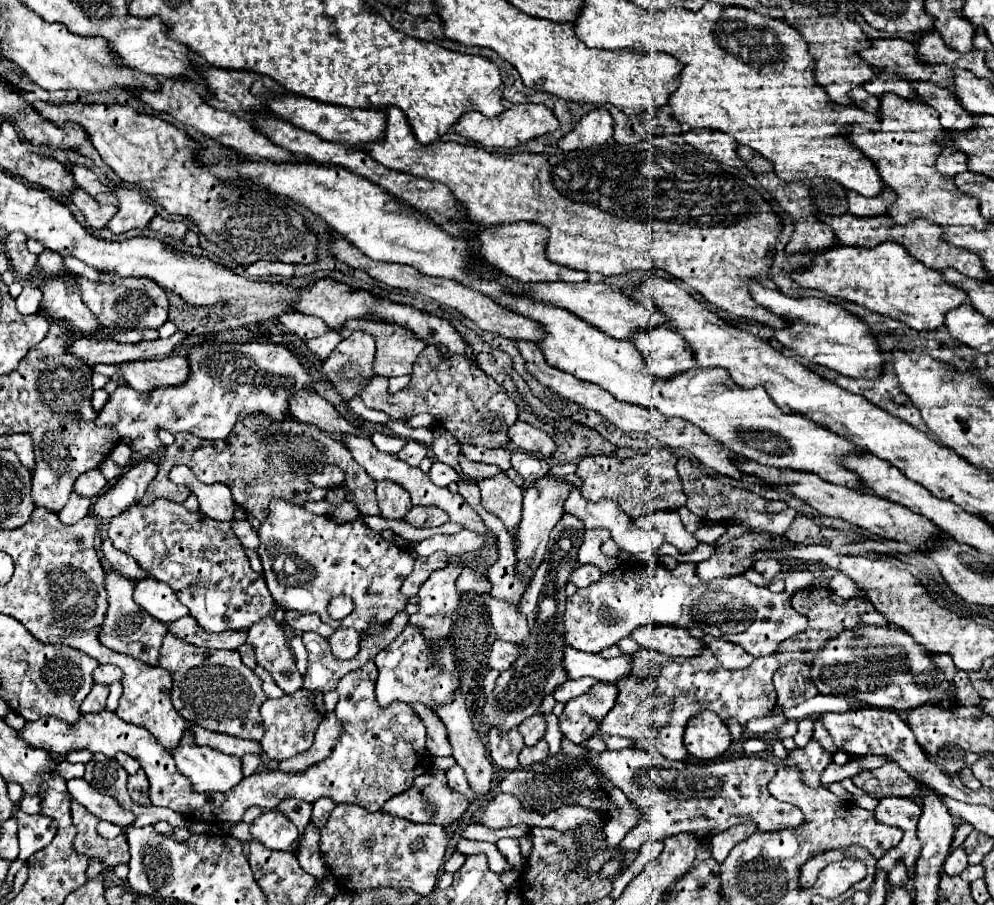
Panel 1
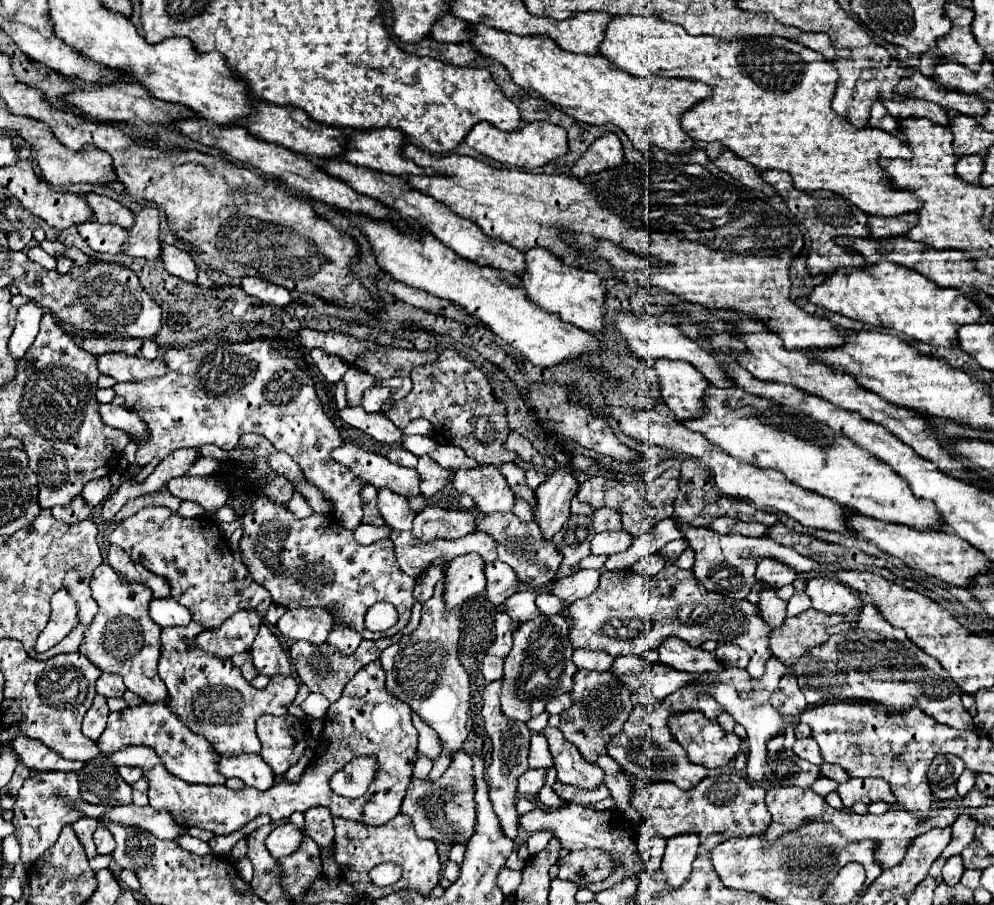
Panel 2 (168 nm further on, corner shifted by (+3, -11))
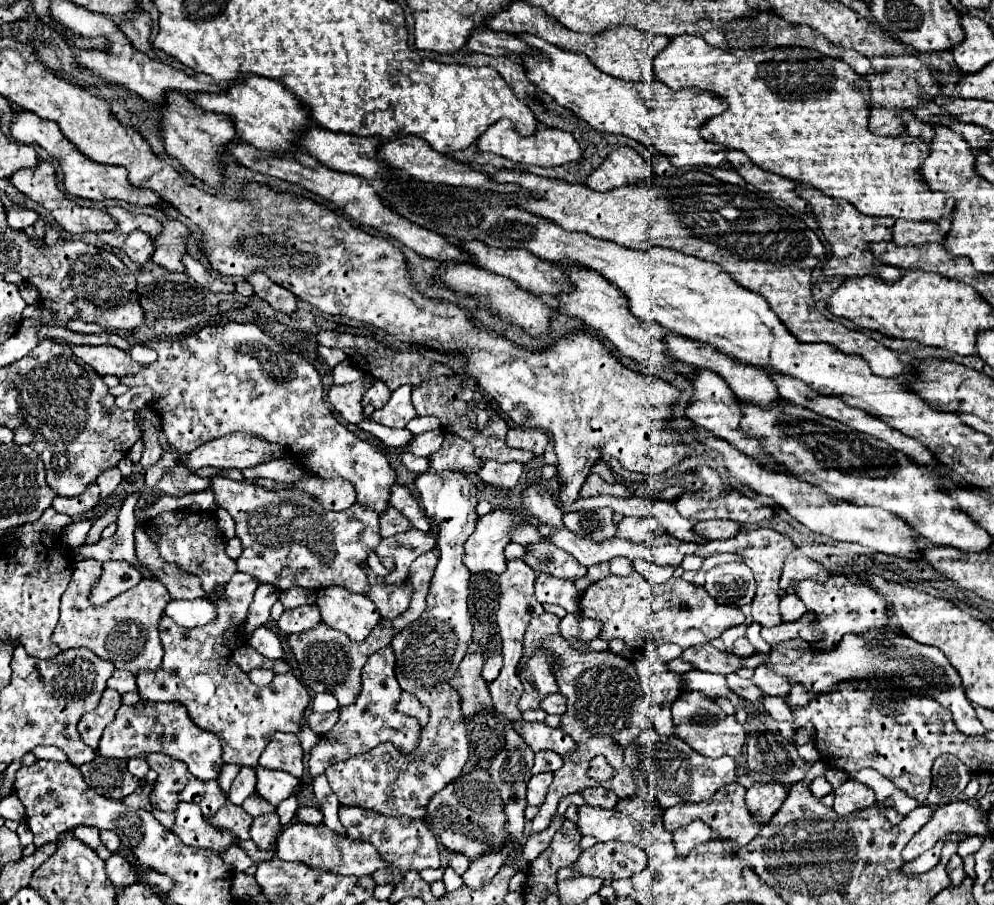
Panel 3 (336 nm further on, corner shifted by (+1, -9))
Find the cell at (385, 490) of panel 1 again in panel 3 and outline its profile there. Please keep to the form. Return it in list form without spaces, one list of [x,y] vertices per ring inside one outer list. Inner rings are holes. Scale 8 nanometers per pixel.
[[[395,483],[395,485],[391,487],[389,503],[391,503],[399,513],[403,513],[403,515],[411,521],[411,525],[413,525],[415,529],[429,529],[429,519],[427,519],[425,511],[423,511],[421,505],[413,499],[413,495],[409,493],[407,487]]]

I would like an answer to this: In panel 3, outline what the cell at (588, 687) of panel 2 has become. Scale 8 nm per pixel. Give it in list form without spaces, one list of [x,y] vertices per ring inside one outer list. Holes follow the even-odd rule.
[[[543,613],[531,619],[527,627],[527,633],[523,639],[523,657],[517,665],[519,669],[525,665],[525,659],[531,655],[531,651],[539,643],[543,643],[559,661],[555,677],[557,677],[559,693],[567,697],[567,711],[561,717],[559,729],[563,729],[567,735],[573,737],[579,751],[575,757],[563,759],[565,761],[563,773],[553,773],[553,783],[551,783],[551,789],[547,791],[545,803],[539,807],[539,813],[531,821],[531,835],[541,833],[549,827],[549,821],[553,819],[557,811],[557,803],[561,801],[561,797],[567,797],[569,793],[577,793],[587,787],[605,787],[605,789],[615,791],[619,799],[625,799],[625,797],[631,797],[635,791],[641,791],[643,789],[641,781],[635,781],[633,773],[627,767],[623,767],[623,749],[631,743],[635,735],[651,727],[651,719],[639,713],[639,705],[643,703],[645,693],[641,689],[635,665],[629,659],[623,659],[611,651],[581,653],[581,651],[571,649],[559,633],[559,617],[551,613]],[[597,755],[603,755],[607,763],[615,769],[615,775],[609,781],[597,783],[595,779],[587,775],[591,767],[591,759]]]

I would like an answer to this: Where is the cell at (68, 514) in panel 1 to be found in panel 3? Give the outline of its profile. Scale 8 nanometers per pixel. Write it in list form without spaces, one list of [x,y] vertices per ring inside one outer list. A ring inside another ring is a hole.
[[[91,483],[79,497],[55,497],[53,509],[57,513],[65,513],[69,517],[81,517],[87,511],[91,511],[99,503],[99,487],[97,483]]]

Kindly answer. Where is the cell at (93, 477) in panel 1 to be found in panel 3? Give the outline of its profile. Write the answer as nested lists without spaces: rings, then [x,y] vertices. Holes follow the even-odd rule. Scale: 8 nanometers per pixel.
[[[117,467],[103,471],[103,473],[97,477],[97,485],[99,485],[99,489],[101,489],[101,499],[109,497],[109,495],[117,489],[119,483],[121,483],[121,473],[119,473]]]

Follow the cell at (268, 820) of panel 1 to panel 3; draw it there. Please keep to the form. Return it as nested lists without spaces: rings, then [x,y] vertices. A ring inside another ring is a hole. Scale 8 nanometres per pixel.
[[[289,823],[277,837],[275,855],[283,861],[301,861],[301,863],[307,863],[309,867],[329,869],[339,875],[371,875],[383,865],[383,859],[379,857],[375,849],[371,849],[369,843],[351,841],[349,837],[341,839],[325,825],[313,827],[307,823]]]

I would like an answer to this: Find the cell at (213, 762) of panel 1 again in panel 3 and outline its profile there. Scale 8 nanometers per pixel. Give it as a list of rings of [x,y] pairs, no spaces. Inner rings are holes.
[[[139,701],[135,705],[121,705],[117,717],[111,725],[107,725],[101,741],[99,741],[99,755],[103,757],[117,757],[117,759],[131,759],[131,757],[145,757],[147,753],[165,753],[183,761],[191,775],[199,777],[201,781],[211,781],[219,777],[223,761],[221,741],[215,733],[199,729],[187,715],[187,709],[181,703],[149,703]]]

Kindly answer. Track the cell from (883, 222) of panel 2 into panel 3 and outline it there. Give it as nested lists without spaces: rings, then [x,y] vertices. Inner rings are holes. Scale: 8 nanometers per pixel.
[[[943,217],[939,221],[907,221],[897,219],[893,225],[895,245],[921,245],[929,241],[941,243],[951,227],[951,219]]]

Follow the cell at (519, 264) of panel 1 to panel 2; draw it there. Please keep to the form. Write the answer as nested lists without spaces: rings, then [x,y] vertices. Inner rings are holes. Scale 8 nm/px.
[[[543,247],[529,249],[525,253],[527,271],[521,277],[523,287],[533,303],[543,307],[549,313],[557,313],[565,323],[571,323],[587,333],[603,333],[605,331],[605,299],[607,287],[603,285],[603,277],[573,265],[565,265],[559,257]]]

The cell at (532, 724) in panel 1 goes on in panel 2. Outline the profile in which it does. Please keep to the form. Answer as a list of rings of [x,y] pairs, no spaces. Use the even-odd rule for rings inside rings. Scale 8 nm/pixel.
[[[535,733],[531,737],[531,751],[529,751],[529,767],[531,769],[549,769],[553,767],[553,757],[547,749],[545,737]]]

